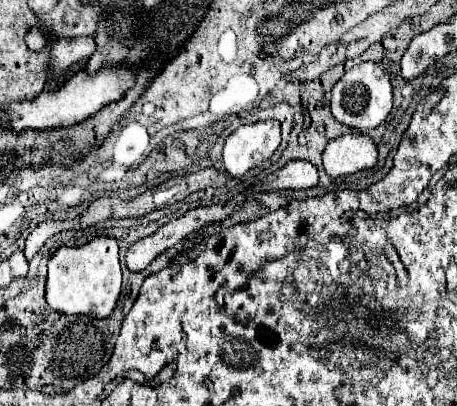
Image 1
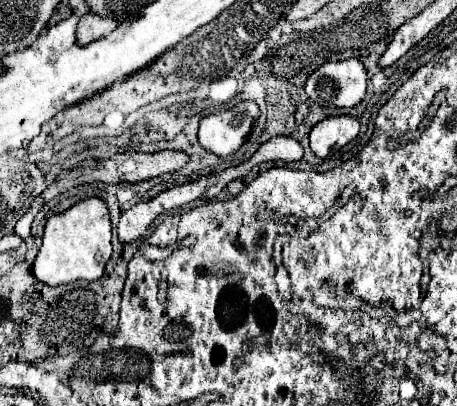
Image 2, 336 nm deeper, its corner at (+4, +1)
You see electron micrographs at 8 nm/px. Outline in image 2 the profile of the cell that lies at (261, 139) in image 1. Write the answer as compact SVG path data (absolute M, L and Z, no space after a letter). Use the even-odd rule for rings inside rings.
M240 102L226 112L204 116L198 142L216 156L230 156L248 140L258 116L260 110L254 102Z

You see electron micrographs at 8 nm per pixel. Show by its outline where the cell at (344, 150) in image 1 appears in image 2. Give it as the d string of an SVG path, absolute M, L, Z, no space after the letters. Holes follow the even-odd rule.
M330 116L320 120L310 132L310 148L318 158L326 158L330 150L342 148L360 134L360 122L352 116Z

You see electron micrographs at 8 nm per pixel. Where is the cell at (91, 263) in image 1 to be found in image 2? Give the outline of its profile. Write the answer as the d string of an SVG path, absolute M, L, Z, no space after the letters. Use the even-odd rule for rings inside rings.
M88 198L72 206L70 210L52 216L46 222L42 246L34 262L34 276L48 284L48 286L60 286L60 284L72 284L76 280L98 280L104 276L106 262L112 254L112 232L110 232L110 214L102 200Z

